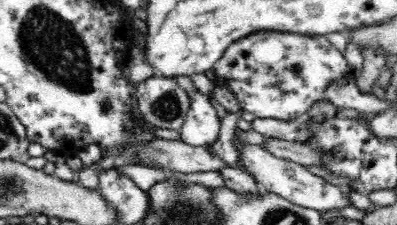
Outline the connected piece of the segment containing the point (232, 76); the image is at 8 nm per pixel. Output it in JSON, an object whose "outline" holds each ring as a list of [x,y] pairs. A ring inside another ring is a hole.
{"outline":[[[258,31],[229,44],[213,67],[215,76],[221,77],[223,85],[235,94],[242,110],[252,113],[256,118],[279,120],[297,120],[307,118],[307,113],[316,102],[329,101],[325,98],[325,89],[329,83],[335,83],[343,76],[349,76],[345,57],[325,36],[301,35],[279,31]]]}

